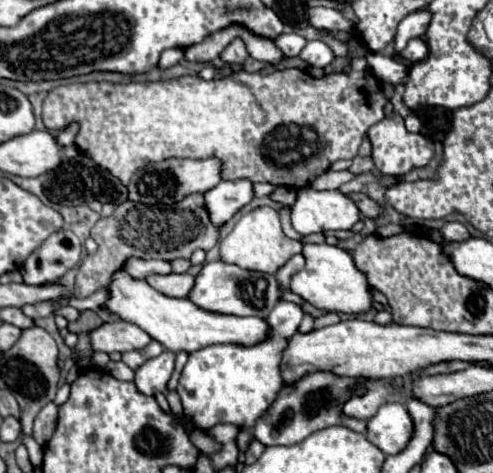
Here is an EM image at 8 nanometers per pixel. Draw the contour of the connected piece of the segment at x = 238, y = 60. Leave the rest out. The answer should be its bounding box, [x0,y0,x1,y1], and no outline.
[221,39,247,65]

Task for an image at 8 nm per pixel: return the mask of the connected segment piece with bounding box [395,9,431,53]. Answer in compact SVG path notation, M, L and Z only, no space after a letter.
M427 9L415 11L411 15L407 15L397 29L397 37L395 37L395 53L399 53L409 39L413 37L423 37L427 31L427 23L431 21L431 13Z

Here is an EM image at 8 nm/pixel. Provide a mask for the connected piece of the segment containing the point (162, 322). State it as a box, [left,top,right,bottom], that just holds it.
[107,271,271,351]

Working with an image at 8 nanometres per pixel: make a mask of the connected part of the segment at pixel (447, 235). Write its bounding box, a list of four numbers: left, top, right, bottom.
[441,221,471,243]

